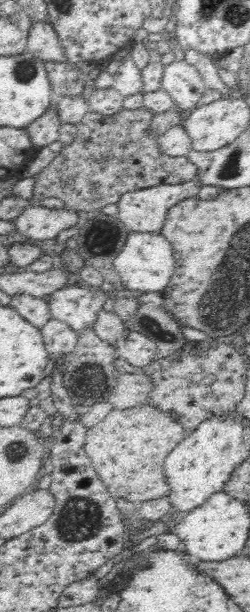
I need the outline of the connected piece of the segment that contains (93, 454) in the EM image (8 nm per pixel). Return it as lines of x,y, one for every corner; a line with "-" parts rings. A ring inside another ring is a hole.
147,403
136,408
112,410
101,423
86,431
84,448
99,479
106,485
111,496
138,505
165,495
141,491
169,489
163,477
163,461
175,449
177,443
187,436
185,429
177,421
173,421
170,416
163,415
159,409
-
99,425
107,425
109,431
103,431
103,435
99,435

